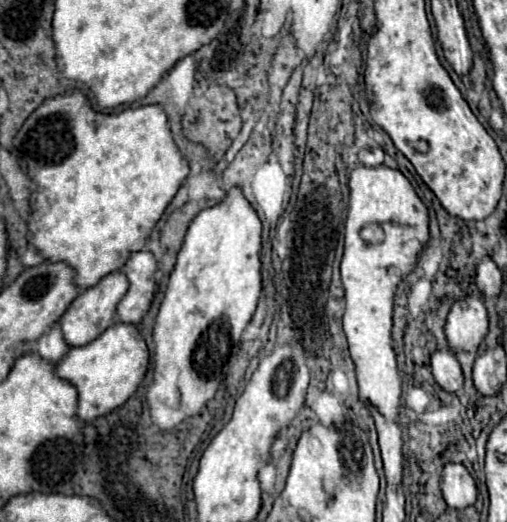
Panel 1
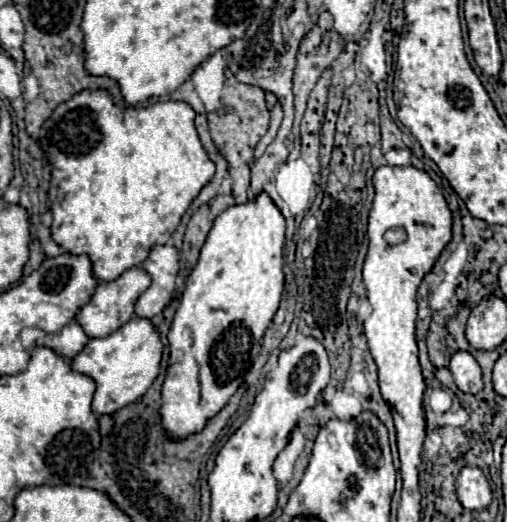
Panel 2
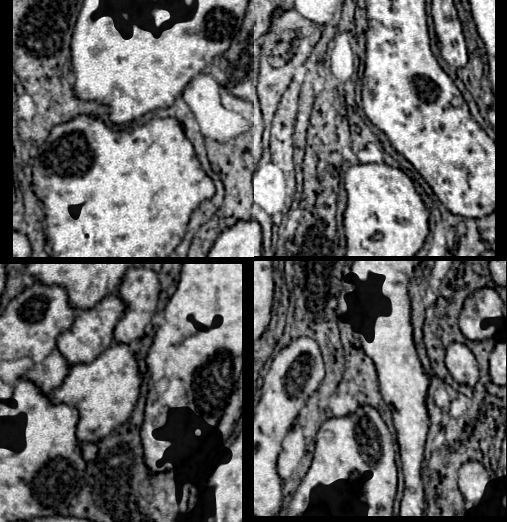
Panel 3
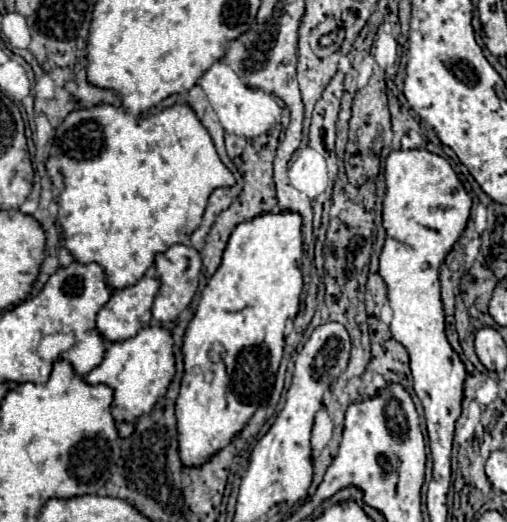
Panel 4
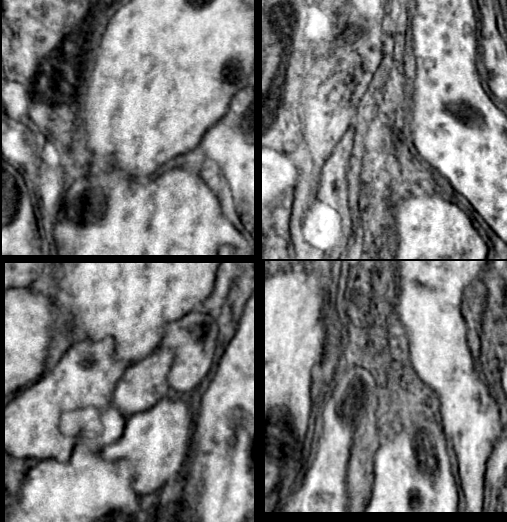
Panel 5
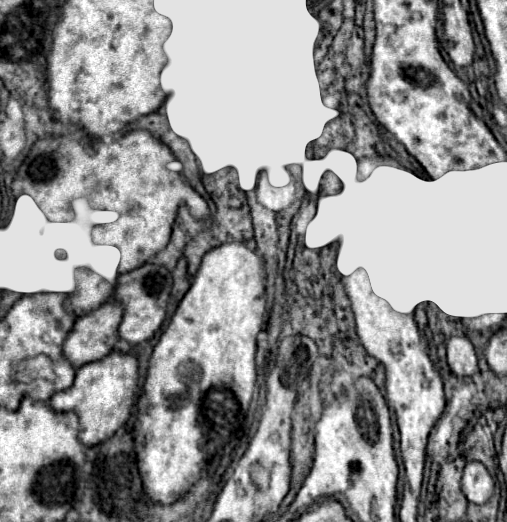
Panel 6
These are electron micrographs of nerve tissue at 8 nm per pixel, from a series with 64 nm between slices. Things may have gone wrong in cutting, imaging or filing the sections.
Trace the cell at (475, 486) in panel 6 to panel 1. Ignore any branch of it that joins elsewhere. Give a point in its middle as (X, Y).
(459, 489)

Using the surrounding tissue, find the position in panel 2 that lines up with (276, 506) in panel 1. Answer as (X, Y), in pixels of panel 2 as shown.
(291, 505)

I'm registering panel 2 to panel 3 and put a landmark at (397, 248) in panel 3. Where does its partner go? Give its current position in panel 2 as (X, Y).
(418, 248)

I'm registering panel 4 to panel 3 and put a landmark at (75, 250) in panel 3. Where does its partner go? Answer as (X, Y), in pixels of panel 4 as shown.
(93, 233)

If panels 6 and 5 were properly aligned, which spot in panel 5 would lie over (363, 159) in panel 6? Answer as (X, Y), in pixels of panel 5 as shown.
(408, 194)

